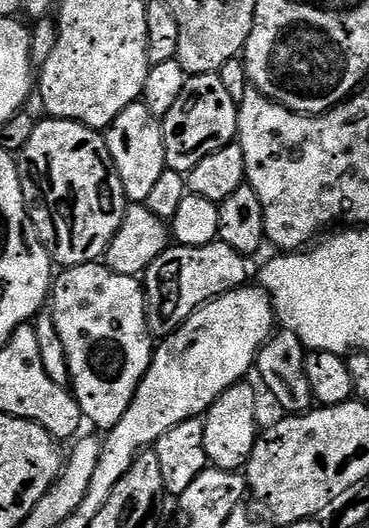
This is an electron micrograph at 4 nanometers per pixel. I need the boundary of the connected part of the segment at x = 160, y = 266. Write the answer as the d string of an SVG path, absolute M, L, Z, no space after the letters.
M217 241L199 247L167 246L166 251L160 253L160 257L156 257L156 261L152 261L152 265L148 265L148 269L144 273L146 327L150 330L151 336L158 341L165 339L194 311L215 299L217 295L247 286L246 263L248 263L247 256L236 253L236 249L232 249L232 245L224 245Z

